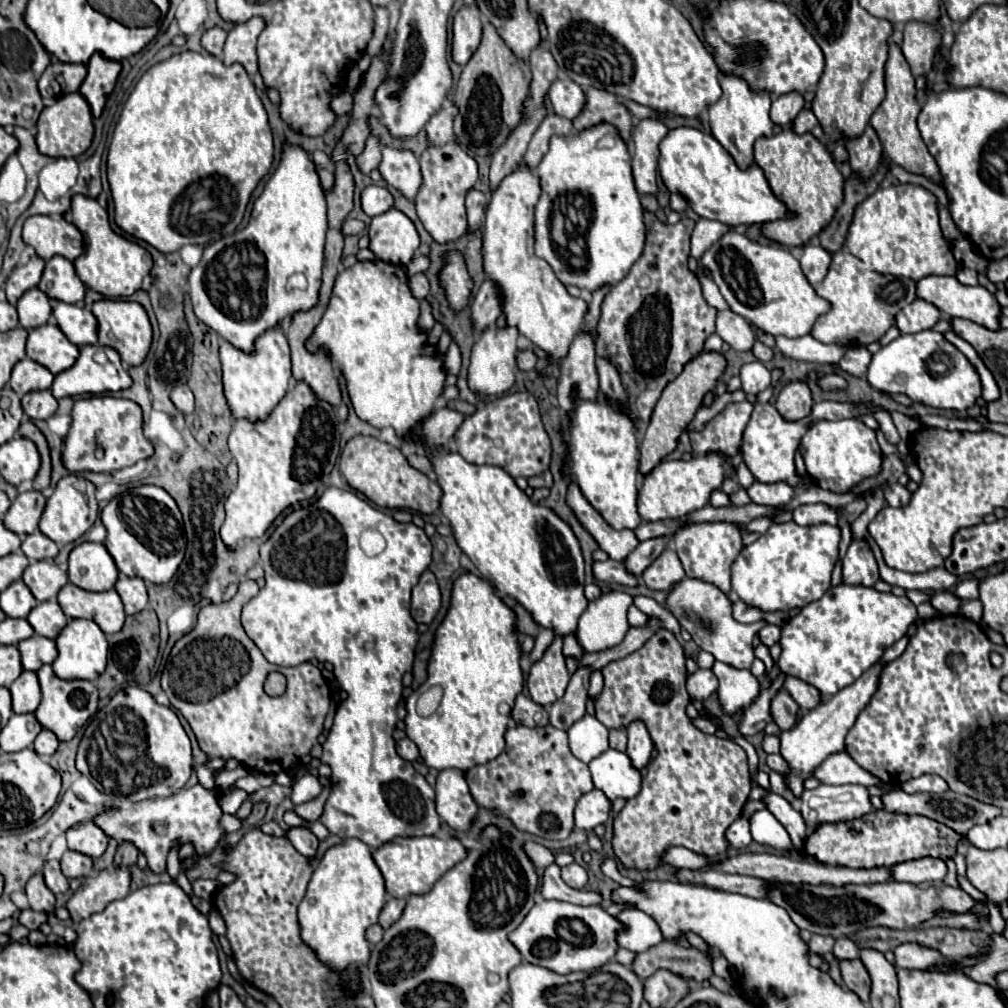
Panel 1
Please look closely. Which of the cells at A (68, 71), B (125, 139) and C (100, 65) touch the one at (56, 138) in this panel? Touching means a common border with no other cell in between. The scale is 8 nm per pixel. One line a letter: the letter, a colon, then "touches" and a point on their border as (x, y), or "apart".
A: touches (65, 95)
B: apart
C: touches (87, 103)

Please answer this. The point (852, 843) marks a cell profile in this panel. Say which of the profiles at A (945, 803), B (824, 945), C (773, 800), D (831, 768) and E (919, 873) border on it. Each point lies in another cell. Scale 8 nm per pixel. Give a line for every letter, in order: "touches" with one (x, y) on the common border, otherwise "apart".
A: touches (925, 816)
B: apart
C: touches (803, 842)
D: apart
E: touches (918, 858)

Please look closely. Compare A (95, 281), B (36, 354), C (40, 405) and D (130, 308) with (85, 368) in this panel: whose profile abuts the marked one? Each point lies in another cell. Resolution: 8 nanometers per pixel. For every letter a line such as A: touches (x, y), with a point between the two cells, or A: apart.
A: apart
B: touches (69, 366)
C: touches (52, 395)
D: touches (116, 352)

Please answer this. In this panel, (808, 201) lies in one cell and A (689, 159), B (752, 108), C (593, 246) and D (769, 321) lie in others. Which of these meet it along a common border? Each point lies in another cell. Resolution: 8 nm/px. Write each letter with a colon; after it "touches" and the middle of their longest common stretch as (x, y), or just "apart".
A: touches (774, 196)
B: touches (755, 142)
C: apart
D: touches (784, 247)

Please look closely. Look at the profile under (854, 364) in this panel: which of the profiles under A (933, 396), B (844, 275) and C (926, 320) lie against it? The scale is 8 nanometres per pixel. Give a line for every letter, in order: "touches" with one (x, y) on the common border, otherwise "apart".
A: touches (868, 365)
B: touches (856, 345)
C: apart

